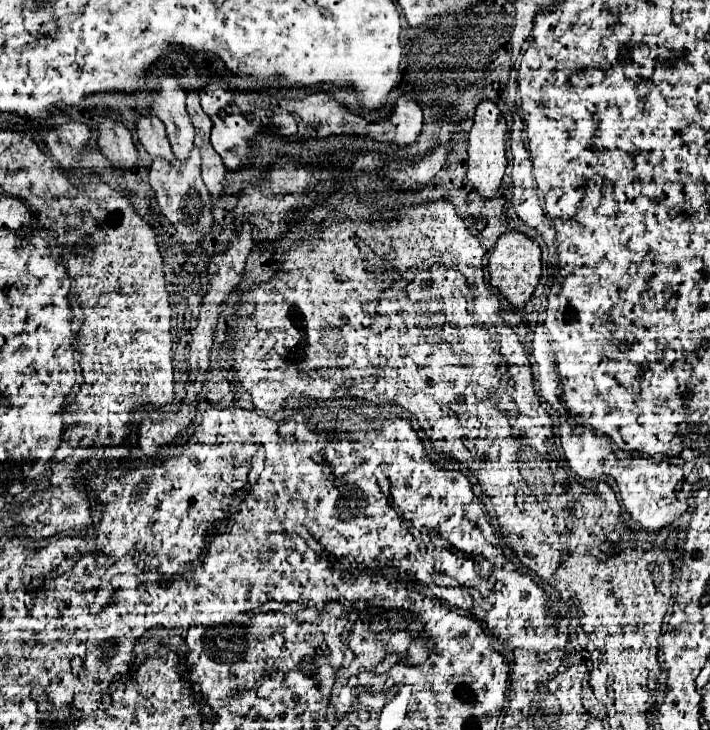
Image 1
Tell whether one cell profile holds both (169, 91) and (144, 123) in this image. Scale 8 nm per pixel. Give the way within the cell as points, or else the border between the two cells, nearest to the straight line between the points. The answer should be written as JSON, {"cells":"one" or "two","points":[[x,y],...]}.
{"cells":"two","points":[[153,113],[153,115],[156,115],[165,126],[166,136],[168,137],[168,142],[170,142],[170,146],[172,147],[175,159]]}

